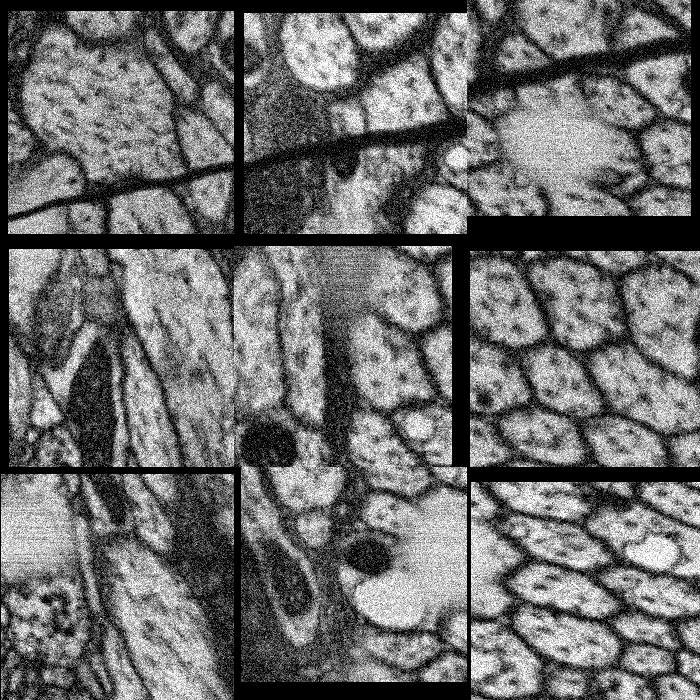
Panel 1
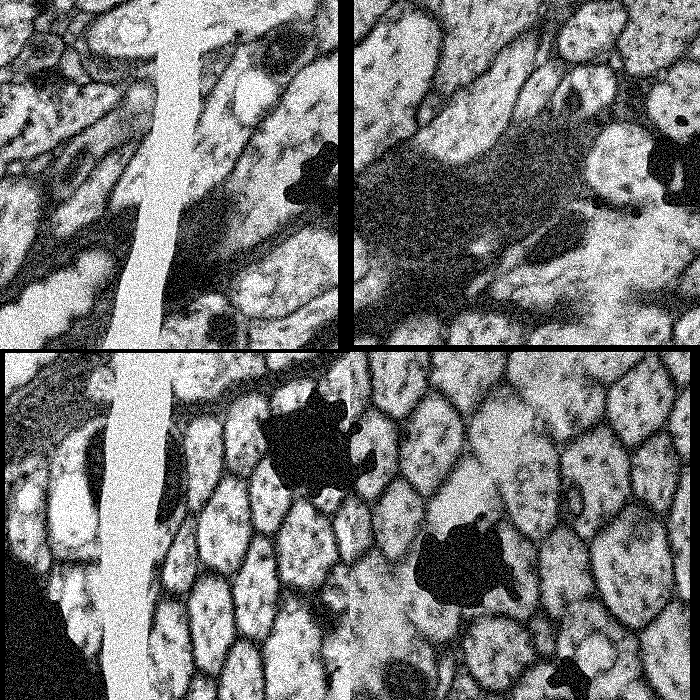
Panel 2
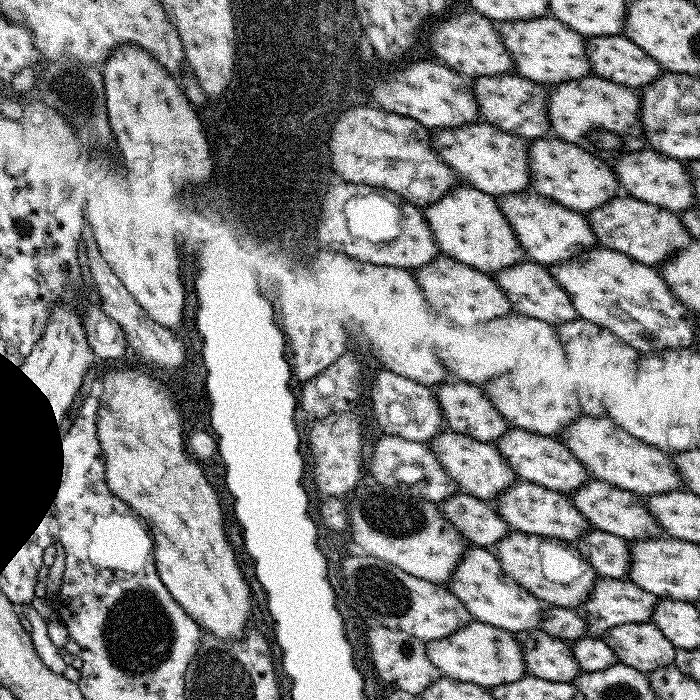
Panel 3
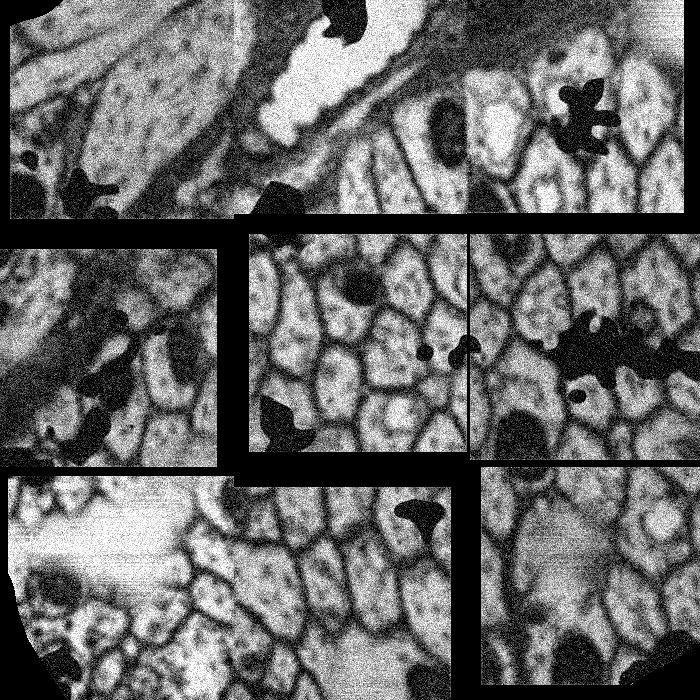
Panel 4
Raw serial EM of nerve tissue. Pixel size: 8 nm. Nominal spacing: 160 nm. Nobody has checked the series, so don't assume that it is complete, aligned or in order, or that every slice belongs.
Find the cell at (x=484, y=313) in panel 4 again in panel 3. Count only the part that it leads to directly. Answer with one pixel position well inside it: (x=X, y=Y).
(x=530, y=291)

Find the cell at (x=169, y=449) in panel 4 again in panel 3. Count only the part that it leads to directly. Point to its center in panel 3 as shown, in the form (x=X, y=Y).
(x=482, y=588)

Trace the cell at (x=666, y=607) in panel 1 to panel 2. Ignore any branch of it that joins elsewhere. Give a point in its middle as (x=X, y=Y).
(x=240, y=697)

